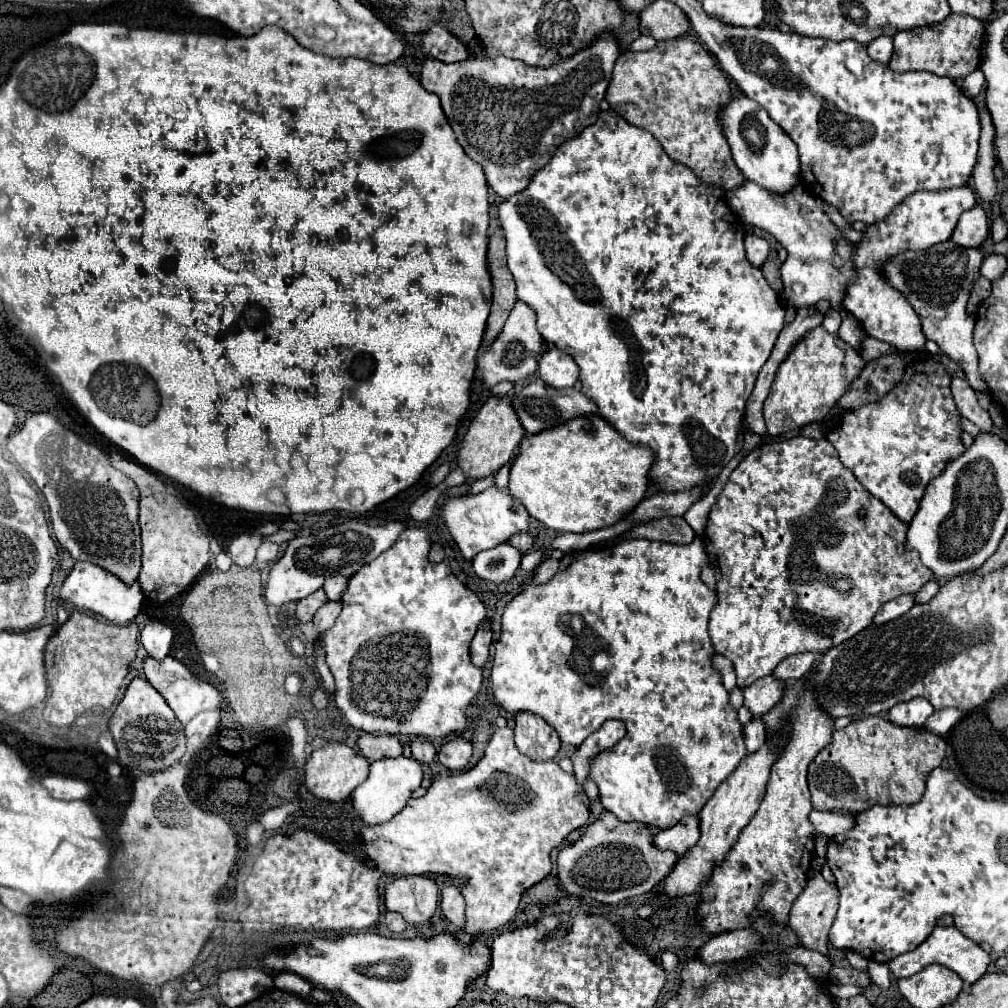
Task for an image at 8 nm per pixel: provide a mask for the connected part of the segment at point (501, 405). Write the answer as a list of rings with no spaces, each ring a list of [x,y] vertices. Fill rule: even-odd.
[[[508,395],[504,397],[490,397],[474,421],[470,423],[470,429],[462,441],[462,447],[458,451],[458,467],[470,477],[480,479],[496,473],[504,463],[510,461],[514,455],[514,449],[518,449],[520,441],[524,437],[524,427],[518,421],[518,415],[512,407],[512,399]]]

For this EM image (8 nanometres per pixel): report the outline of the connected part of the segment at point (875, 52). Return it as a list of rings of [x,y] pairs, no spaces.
[[[878,37],[878,39],[870,41],[866,49],[868,49],[868,55],[874,57],[878,63],[888,63],[892,57],[892,51],[894,51],[892,37]]]

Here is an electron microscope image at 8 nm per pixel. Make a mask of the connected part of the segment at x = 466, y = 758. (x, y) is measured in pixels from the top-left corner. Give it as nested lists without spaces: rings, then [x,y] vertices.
[[[464,739],[448,741],[438,751],[438,761],[446,769],[450,769],[454,773],[464,771],[468,767],[468,763],[470,763],[470,757],[472,757],[472,745],[468,741],[464,741]]]

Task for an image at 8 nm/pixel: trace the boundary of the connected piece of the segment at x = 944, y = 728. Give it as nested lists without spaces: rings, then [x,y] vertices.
[[[958,709],[934,711],[934,713],[926,719],[924,727],[926,727],[928,731],[934,731],[936,735],[946,735],[960,717],[962,717],[962,711],[958,711]]]

